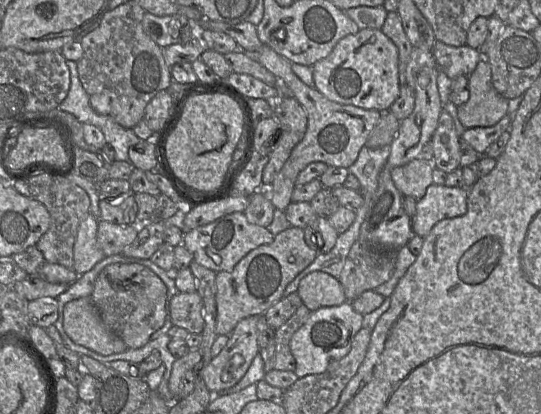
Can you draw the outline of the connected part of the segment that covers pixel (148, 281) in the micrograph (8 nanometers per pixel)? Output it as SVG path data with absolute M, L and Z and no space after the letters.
M113 263L98 275L90 295L105 326L118 335L128 349L146 345L166 321L167 288L149 268L138 263Z

